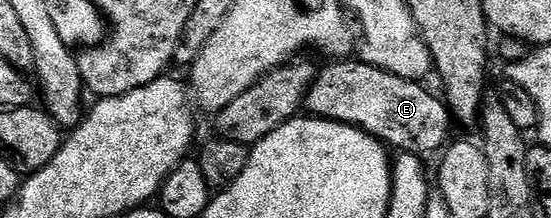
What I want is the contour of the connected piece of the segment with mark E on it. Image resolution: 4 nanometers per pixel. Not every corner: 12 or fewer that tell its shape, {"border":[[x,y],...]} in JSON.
{"border":[[360,60],[318,69],[312,117],[436,155],[455,119],[425,84]]}

